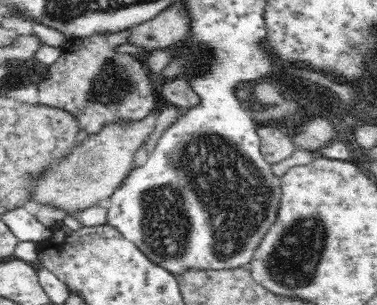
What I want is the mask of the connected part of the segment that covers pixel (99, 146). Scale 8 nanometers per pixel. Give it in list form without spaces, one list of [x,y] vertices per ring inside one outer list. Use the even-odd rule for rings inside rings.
[[[158,113],[148,115],[147,119],[132,125],[130,129],[117,129],[117,127],[108,127],[104,129],[103,133],[100,133],[98,137],[92,137],[92,139],[86,139],[80,147],[74,149],[74,153],[52,173],[44,175],[40,181],[38,181],[38,187],[36,187],[36,200],[46,205],[60,206],[65,211],[82,211],[83,209],[90,208],[96,204],[104,204],[110,199],[113,193],[120,187],[120,183],[129,175],[133,169],[132,158],[137,149],[146,141],[150,133],[154,133],[154,127],[156,127],[156,121],[158,121]]]

